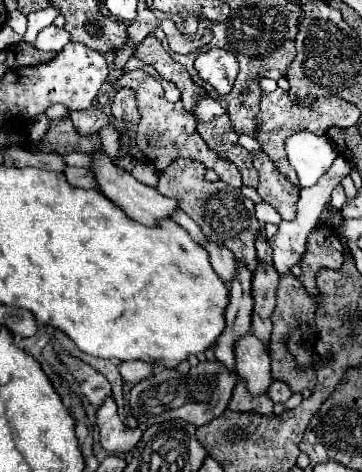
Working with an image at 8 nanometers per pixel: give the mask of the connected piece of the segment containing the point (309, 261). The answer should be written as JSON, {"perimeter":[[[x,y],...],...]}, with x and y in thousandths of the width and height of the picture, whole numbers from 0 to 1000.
{"perimeter":[[[887,472],[881,481],[870,481],[848,506],[848,532],[831,549],[831,600],[848,612],[848,621],[865,629],[865,638],[881,646],[881,621],[870,612],[870,578],[887,566],[909,566],[909,570],[942,570],[948,561],[948,519],[936,511],[931,489],[898,472]]]}

